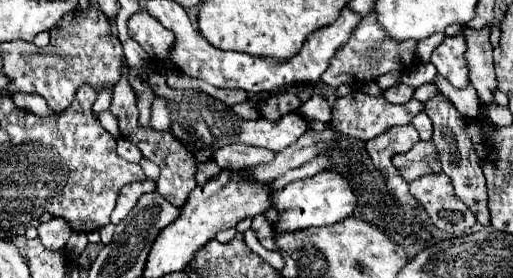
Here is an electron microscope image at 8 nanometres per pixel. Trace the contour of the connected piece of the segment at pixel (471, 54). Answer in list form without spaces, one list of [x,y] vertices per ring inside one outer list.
[[[491,26],[483,28],[483,32],[463,28],[463,34],[467,36],[469,80],[473,88],[479,92],[479,98],[483,100],[483,104],[493,102],[491,90],[497,88],[495,66],[493,66],[493,46],[489,44],[489,30]]]

